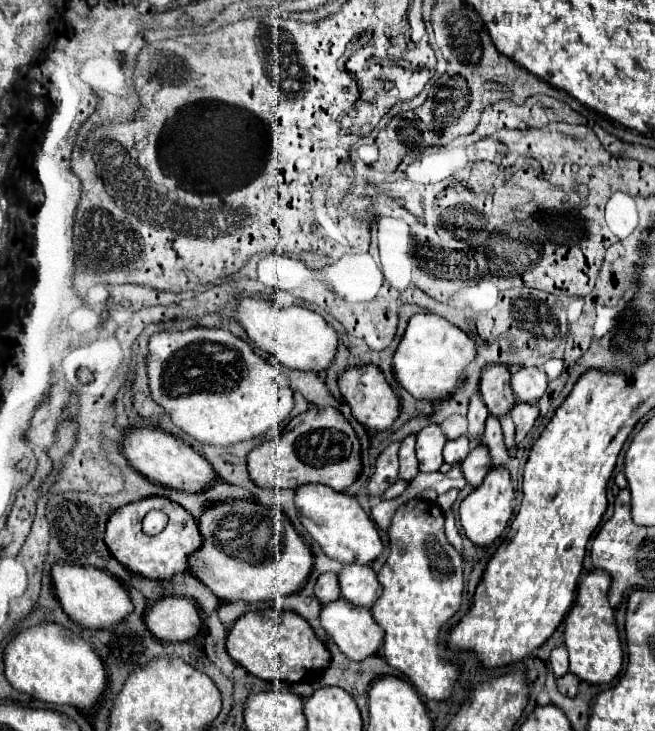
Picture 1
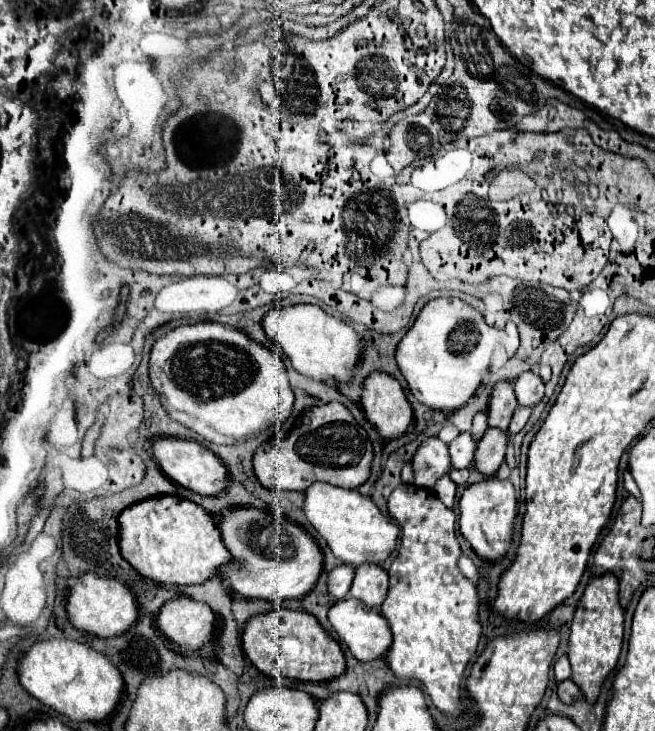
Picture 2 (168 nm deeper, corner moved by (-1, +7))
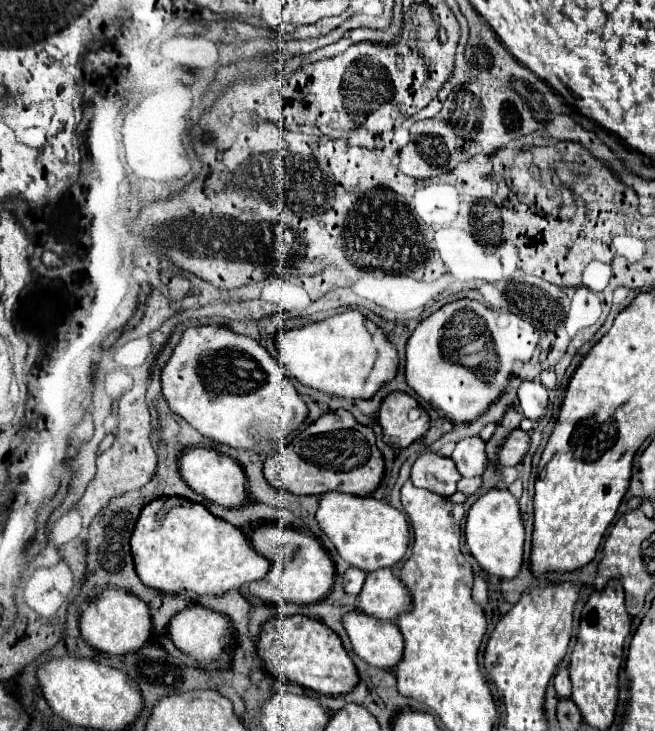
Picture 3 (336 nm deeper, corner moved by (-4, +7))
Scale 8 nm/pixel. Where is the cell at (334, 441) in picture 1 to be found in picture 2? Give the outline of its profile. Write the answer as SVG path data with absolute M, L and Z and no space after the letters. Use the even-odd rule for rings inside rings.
M341 403L307 407L285 441L259 445L253 453L253 471L261 485L275 489L305 491L315 481L355 489L367 481L373 461L373 447L363 427Z

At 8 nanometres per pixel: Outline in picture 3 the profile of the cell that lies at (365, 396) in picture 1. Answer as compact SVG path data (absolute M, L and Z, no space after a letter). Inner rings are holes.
M390 393L378 411L384 431L384 441L392 447L406 449L416 439L424 437L430 427L428 413L408 393Z

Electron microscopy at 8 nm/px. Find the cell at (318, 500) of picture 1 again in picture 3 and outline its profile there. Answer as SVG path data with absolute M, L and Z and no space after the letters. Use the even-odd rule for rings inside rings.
M336 491L326 493L320 499L316 521L336 545L340 557L346 559L350 565L364 569L366 573L382 567L394 567L406 555L410 541L406 515L374 497L342 495Z

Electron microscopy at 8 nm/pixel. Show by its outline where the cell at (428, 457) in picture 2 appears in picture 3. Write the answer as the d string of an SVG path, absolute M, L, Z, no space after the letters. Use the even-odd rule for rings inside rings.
M430 451L422 453L412 467L412 483L416 487L424 487L444 497L456 493L456 483L460 479L462 475L450 457L440 457Z

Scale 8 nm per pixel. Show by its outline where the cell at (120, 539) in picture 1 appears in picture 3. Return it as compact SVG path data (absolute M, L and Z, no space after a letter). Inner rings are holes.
M162 497L142 509L130 539L136 571L146 587L164 593L192 591L198 595L224 595L268 573L268 559L252 547L240 529L214 517L200 503L174 497L174 507L164 509L166 501Z

